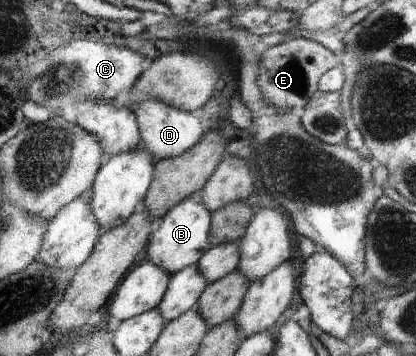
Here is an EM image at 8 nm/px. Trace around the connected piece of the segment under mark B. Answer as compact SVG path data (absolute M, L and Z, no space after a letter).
M191 199L181 201L162 218L159 228L153 232L144 261L160 266L170 275L195 265L211 248L209 242L211 226L212 213L208 207Z

